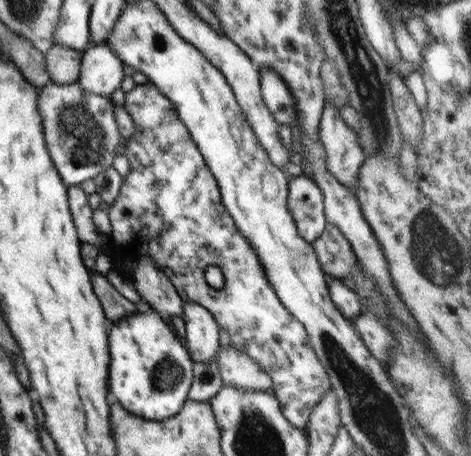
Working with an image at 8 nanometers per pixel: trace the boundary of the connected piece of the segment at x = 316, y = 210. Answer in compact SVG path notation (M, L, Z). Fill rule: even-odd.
M306 175L288 177L287 206L306 242L312 244L324 232L327 220L320 187Z

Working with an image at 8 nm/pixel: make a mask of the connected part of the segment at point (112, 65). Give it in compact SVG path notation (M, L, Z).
M107 44L90 45L83 51L77 82L88 93L111 96L121 88L124 66Z

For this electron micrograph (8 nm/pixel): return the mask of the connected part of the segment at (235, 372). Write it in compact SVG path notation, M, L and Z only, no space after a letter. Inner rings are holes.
M236 345L219 347L217 363L224 385L248 391L266 391L272 386L270 375Z

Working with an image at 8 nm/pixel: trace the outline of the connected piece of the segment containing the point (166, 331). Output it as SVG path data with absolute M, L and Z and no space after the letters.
M147 309L141 310L134 312L134 314L128 314L128 316L120 318L120 320L114 321L108 340L111 358L108 375L108 389L109 393L113 395L113 401L119 403L127 412L134 414L136 417L150 421L164 421L164 418L170 418L178 414L187 400L188 391L190 390L190 385L192 384L194 362L192 362L192 359L190 358L190 353L188 353L184 346L182 346L182 344L178 341L178 336L176 331L173 330L172 325L168 324L168 322L164 320L158 312L153 312Z

